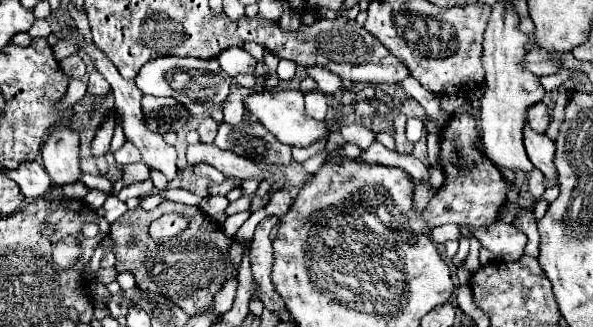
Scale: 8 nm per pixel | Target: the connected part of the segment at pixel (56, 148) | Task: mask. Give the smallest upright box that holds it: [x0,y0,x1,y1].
[41,125,79,185]

